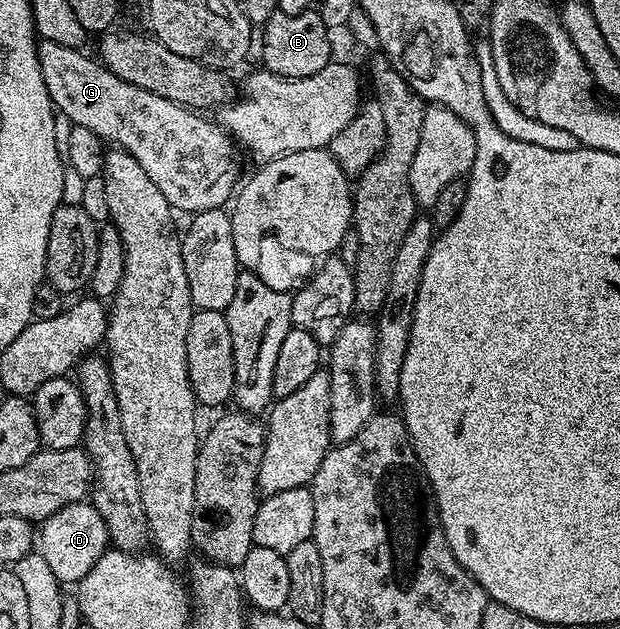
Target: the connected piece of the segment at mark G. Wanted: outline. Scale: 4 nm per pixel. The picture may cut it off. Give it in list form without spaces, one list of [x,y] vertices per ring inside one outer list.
[[[41,39],[37,45],[39,69],[43,73],[43,85],[47,85],[47,93],[51,97],[54,108],[73,122],[74,127],[91,129],[106,144],[131,153],[141,168],[155,181],[159,193],[167,197],[174,212],[189,211],[196,213],[224,208],[231,196],[238,190],[237,178],[241,175],[241,159],[239,148],[212,118],[204,119],[204,114],[188,107],[181,107],[175,101],[167,101],[159,97],[159,93],[147,93],[147,89],[139,89],[139,85],[131,85],[131,81],[123,81],[123,77],[115,77],[92,54],[84,55],[84,50],[67,45],[59,45],[55,41]]]

